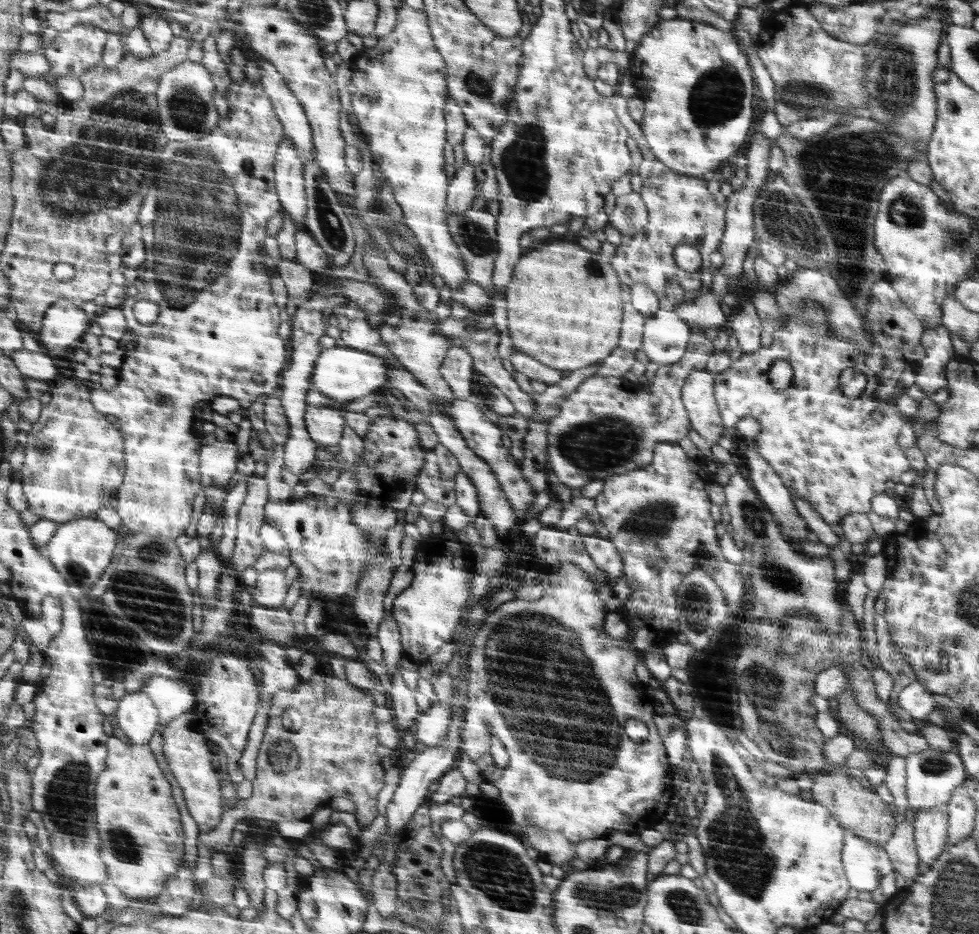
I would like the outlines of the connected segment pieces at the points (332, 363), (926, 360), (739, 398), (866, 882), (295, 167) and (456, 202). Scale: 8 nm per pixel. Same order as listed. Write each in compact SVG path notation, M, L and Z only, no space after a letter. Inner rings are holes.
M342 346L322 349L313 368L311 388L342 405L377 390L390 379L388 370L389 364L383 358L366 351Z
M946 327L926 329L921 336L926 356L910 365L916 371L915 384L931 396L947 386L944 365L956 356L952 336Z
M809 298L809 300L805 302L805 306L801 308L801 312L799 312L799 314L790 314L790 321L785 323L780 330L776 331L776 334L773 336L773 340L774 342L772 342L772 346L760 348L760 350L754 352L743 352L740 358L731 361L730 368L727 368L724 372L714 376L715 398L719 405L719 413L723 427L726 432L728 432L732 430L732 426L736 426L736 423L745 416L753 416L756 418L756 420L761 424L761 429L758 436L755 436L753 440L749 441L752 444L752 447L759 452L759 455L762 455L768 461L768 464L771 464L772 468L776 468L775 471L777 473L780 472L779 475L781 477L784 476L784 478L782 478L783 483L785 485L788 484L788 489L791 490L792 496L802 497L804 500L810 502L810 504L812 504L816 509L816 512L820 514L822 520L827 522L829 525L840 524L848 515L854 515L855 513L868 513L871 510L871 502L874 496L884 493L884 490L886 490L884 482L886 482L886 480L890 480L892 476L900 476L902 472L906 472L910 469L910 466L908 466L907 455L898 441L898 436L900 435L900 432L902 432L903 424L907 422L907 419L905 419L899 411L899 407L894 403L894 400L886 402L880 401L879 388L881 385L879 372L870 370L867 367L866 351L859 348L858 344L852 344L851 340L835 334L835 329L831 328L830 325L830 312L827 312L827 308L823 308L823 305L819 304L818 300ZM780 358L782 358L782 360L786 360L786 362L792 366L792 372L794 372L792 384L790 384L788 388L784 388L784 390L774 388L774 386L770 384L770 378L768 377L768 372L770 372L772 364L774 364L776 360L780 360ZM847 368L854 368L868 377L869 386L861 396L858 396L858 398L846 398L846 396L840 392L839 378L842 371ZM874 410L878 410L884 414L884 417L882 417L880 421L874 421L874 419L870 418L870 414L872 414Z
M846 830L842 859L847 880L854 890L872 892L884 876L894 872L893 861L887 852L849 830Z
M284 133L282 146L275 158L275 189L279 192L280 204L297 226L305 226L307 215L303 171L304 164Z
M464 163L457 169L447 198L451 213L460 214L473 206L472 201L477 195L474 168L474 166L470 166L470 163Z

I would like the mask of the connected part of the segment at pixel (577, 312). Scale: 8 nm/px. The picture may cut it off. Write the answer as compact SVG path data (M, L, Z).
M552 242L548 246L522 254L515 274L505 288L507 327L516 350L533 356L556 370L578 370L604 360L616 346L622 322L622 288L619 273L610 260L572 242Z

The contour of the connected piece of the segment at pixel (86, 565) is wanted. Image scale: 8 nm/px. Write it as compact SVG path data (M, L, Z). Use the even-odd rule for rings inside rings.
M83 518L61 523L58 532L47 546L48 557L69 580L75 590L92 590L94 584L100 582L104 572L110 568L116 548L120 547L121 530L111 527L103 520Z

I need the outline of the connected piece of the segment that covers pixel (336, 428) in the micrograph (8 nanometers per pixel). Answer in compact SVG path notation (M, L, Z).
M340 406L306 407L305 427L317 448L338 445L342 438L344 423L345 420L340 414Z

